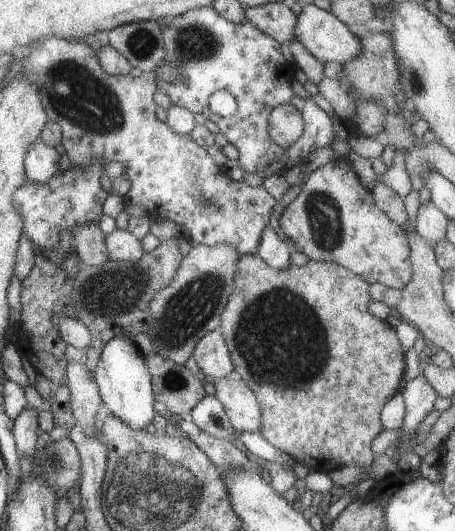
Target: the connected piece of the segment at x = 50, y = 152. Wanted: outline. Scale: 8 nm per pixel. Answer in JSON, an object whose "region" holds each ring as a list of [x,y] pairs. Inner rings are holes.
{"region":[[[39,140],[33,142],[23,158],[26,179],[40,184],[45,183],[58,171],[58,159],[55,148]]]}

